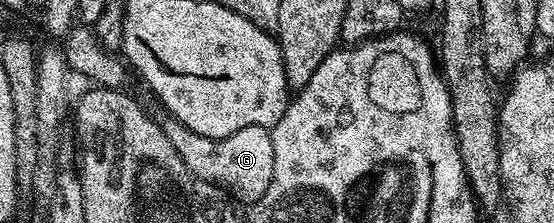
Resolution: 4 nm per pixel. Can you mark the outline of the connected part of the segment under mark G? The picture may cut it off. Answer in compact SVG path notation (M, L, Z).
M171 115L161 116L159 122L164 136L178 151L193 178L227 189L232 196L246 205L255 204L265 194L274 169L273 139L268 129L244 127L226 139L214 140L190 131Z

